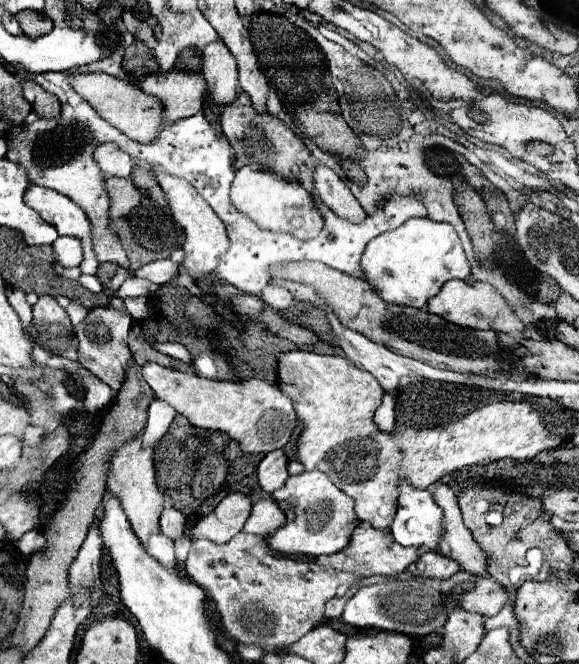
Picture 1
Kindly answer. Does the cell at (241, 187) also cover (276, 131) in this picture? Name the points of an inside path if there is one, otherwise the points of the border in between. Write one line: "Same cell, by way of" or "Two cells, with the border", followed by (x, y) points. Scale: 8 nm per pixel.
Two cells, with the border (238, 166), (249, 166), (253, 169), (261, 169), (261, 171), (270, 171), (286, 180), (298, 181), (314, 196)

